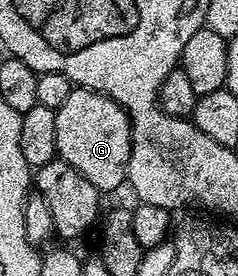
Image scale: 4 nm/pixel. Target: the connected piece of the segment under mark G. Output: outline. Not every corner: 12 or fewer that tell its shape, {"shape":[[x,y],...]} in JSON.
{"shape":[[72,87],[55,109],[57,156],[100,194],[127,184],[131,120]]}

